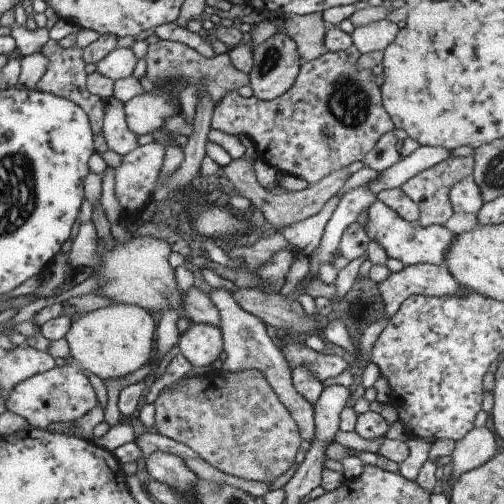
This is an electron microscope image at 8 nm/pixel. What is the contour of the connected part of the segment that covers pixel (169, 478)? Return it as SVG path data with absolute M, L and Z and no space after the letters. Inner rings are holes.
M156 451L151 454L149 459L146 459L146 469L154 480L175 486L182 492L190 492L191 486L195 488L195 482L199 480L186 461L171 452Z

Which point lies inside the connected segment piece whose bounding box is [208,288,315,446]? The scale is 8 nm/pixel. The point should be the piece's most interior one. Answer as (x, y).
(247, 343)

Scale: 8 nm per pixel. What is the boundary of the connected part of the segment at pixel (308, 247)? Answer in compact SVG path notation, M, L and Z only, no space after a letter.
M337 192L325 202L323 208L316 215L281 228L280 232L283 232L283 236L287 238L288 242L291 242L291 246L295 250L300 251L304 256L308 256L317 247L327 221L331 218L341 196Z

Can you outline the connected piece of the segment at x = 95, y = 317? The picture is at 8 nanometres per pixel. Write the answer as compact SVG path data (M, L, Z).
M128 303L112 304L85 313L83 318L73 322L71 330L67 332L66 340L74 362L87 372L97 375L103 382L121 380L141 370L153 358L155 332L158 327L155 319L145 308Z

